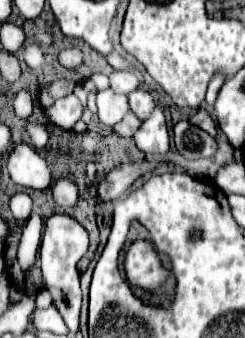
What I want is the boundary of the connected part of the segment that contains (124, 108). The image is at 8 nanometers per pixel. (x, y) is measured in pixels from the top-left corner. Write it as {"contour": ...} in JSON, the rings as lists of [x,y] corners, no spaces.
{"contour":[[[111,89],[97,91],[97,107],[99,107],[99,113],[97,113],[99,121],[105,125],[115,125],[129,111],[127,97]]]}

